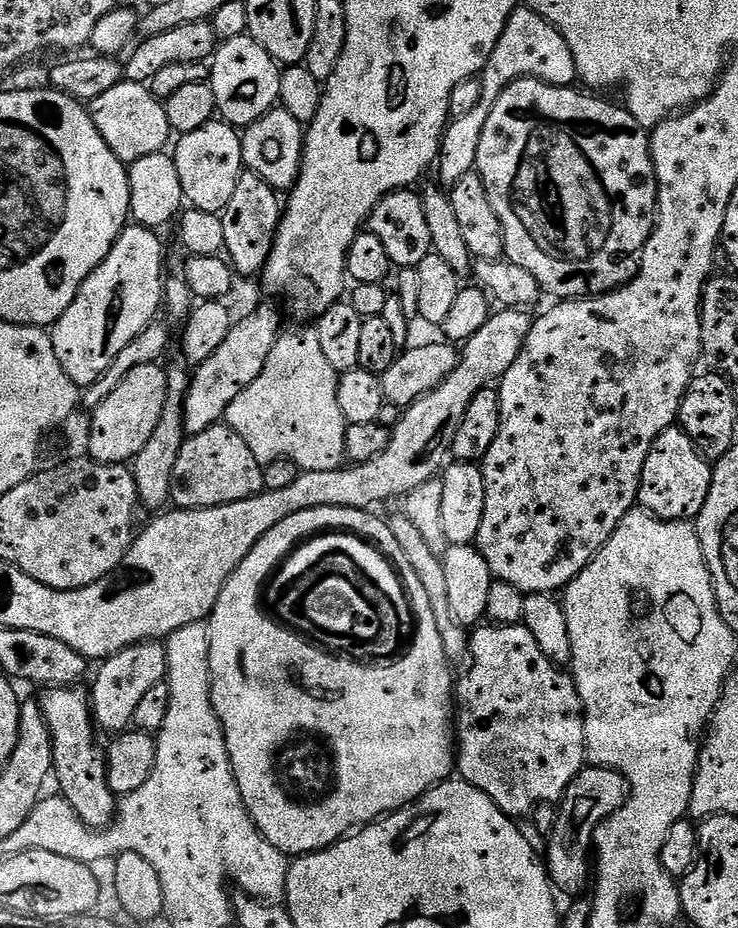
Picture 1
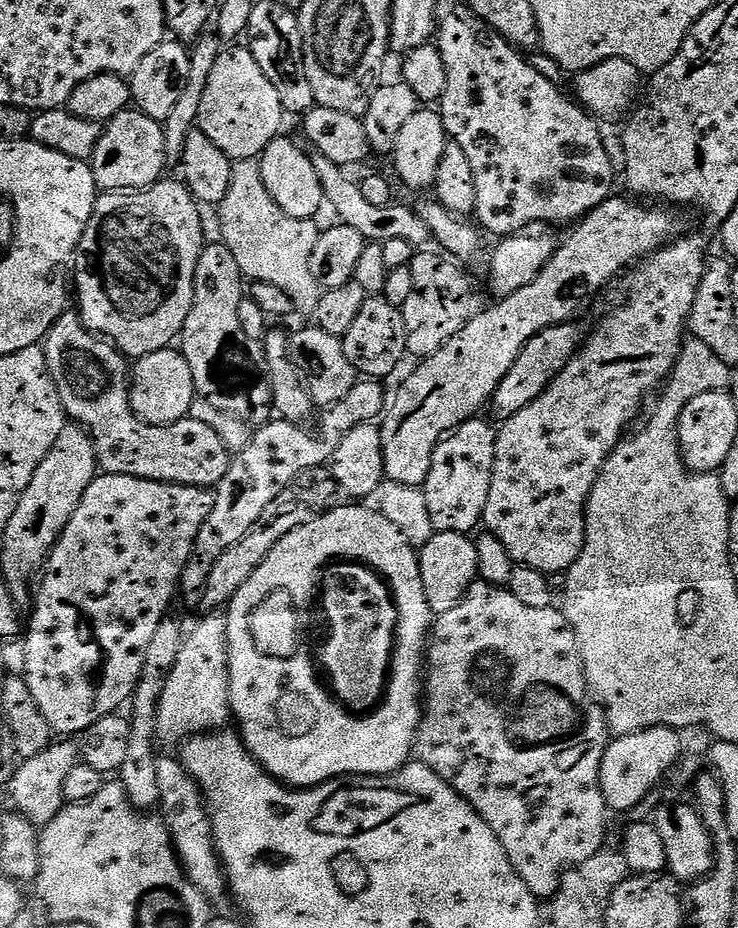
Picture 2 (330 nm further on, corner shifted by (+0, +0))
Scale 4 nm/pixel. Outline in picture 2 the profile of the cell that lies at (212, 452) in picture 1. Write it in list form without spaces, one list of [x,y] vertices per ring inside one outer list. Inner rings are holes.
[[[64,311],[44,337],[42,347],[48,356],[48,368],[62,398],[67,419],[88,429],[101,473],[126,474],[134,478],[199,488],[212,488],[219,484],[226,470],[232,465],[233,458],[233,453],[228,452],[228,444],[220,437],[219,430],[211,428],[204,420],[192,420],[193,418],[185,418],[177,424],[148,424],[145,420],[139,420],[136,411],[132,409],[131,399],[126,398],[130,388],[129,361],[111,340],[105,340],[103,336],[85,328],[79,311]]]

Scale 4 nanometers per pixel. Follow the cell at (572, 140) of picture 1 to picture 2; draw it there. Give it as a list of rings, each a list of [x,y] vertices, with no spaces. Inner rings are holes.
[[[464,6],[454,9],[453,12],[447,12],[443,13],[438,24],[438,47],[442,54],[442,62],[446,62],[446,94],[438,102],[438,111],[448,131],[449,141],[462,146],[462,151],[466,153],[466,158],[474,170],[474,183],[478,185],[478,206],[474,216],[479,227],[485,233],[493,232],[496,238],[503,238],[514,236],[517,232],[531,229],[533,226],[568,223],[571,225],[587,216],[590,210],[594,210],[602,202],[609,200],[614,194],[612,183],[615,182],[616,176],[612,173],[612,156],[604,145],[604,136],[600,133],[599,126],[596,125],[597,117],[589,109],[577,103],[571,95],[568,97],[560,84],[550,82],[550,78],[542,78],[542,74],[538,74],[538,70],[532,65],[531,59],[517,45],[511,44],[509,40],[497,34],[490,25],[482,22],[482,18],[478,18],[478,14],[474,14],[471,7]]]

